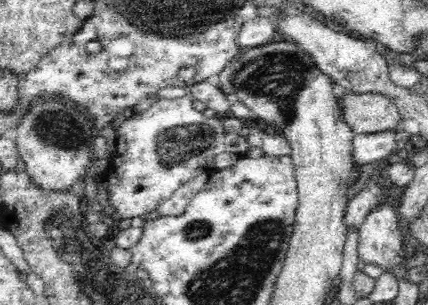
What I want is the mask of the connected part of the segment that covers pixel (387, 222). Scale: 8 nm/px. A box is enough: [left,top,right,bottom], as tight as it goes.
[359,205,410,284]

